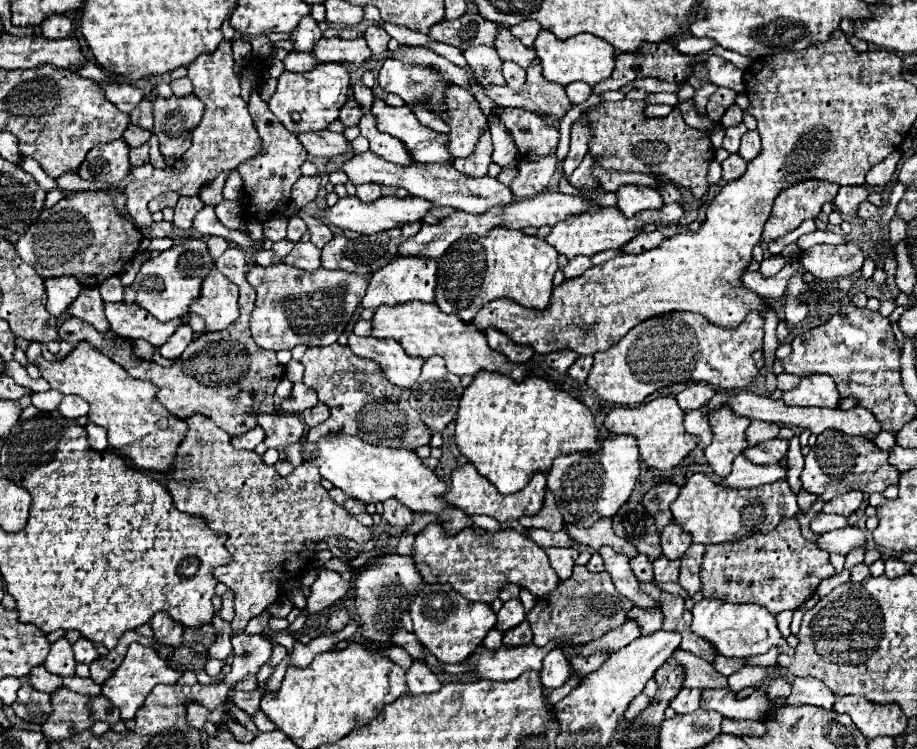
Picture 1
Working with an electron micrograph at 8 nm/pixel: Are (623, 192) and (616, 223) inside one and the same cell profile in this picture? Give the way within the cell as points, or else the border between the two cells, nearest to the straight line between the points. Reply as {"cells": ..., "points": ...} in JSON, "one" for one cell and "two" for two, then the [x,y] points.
{"cells":"two","points":[[616,208],[626,218],[631,218],[644,210],[660,209],[665,203]]}

